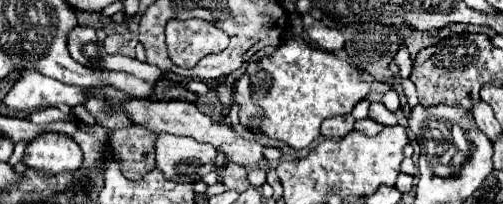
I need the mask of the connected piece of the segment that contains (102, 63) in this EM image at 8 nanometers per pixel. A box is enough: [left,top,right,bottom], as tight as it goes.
[69,27,161,83]

